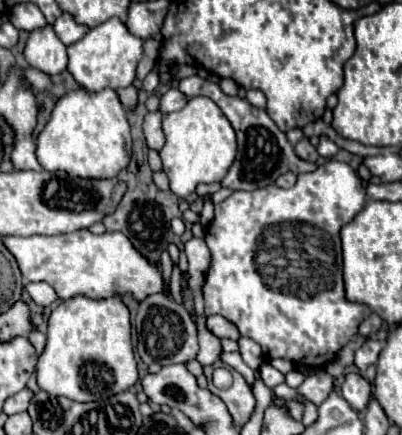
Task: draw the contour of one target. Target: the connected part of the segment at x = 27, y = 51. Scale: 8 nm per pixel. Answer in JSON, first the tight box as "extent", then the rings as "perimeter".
{"extent":[24,24,68,76],"perimeter":[[[50,24],[46,28],[30,34],[26,48],[24,48],[24,58],[32,68],[36,68],[48,76],[64,72],[66,60],[68,60],[66,46],[58,40],[58,36],[54,34]]]}

